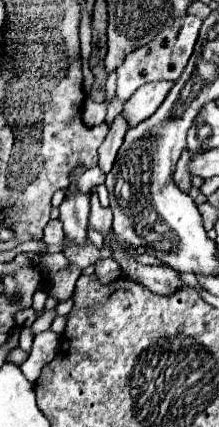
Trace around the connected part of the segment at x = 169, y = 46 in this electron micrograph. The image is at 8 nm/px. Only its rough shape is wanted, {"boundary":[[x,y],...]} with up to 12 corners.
{"boundary":[[183,16],[117,68],[117,98],[153,80],[177,80],[201,18]]}

